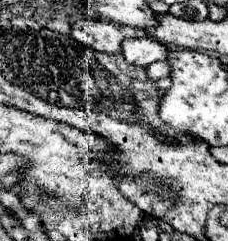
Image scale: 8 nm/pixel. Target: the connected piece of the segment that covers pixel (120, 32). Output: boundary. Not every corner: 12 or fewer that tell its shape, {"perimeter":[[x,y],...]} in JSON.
{"perimeter":[[95,19],[71,25],[71,37],[109,55],[121,53],[129,37],[137,27]]}

